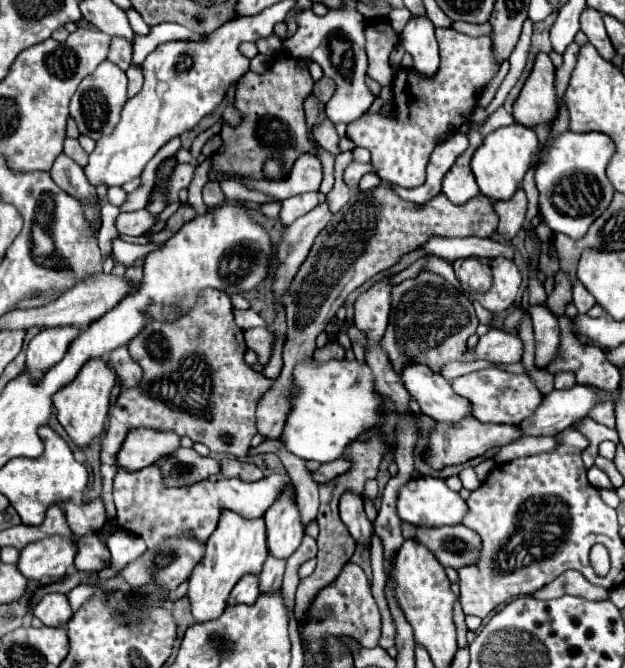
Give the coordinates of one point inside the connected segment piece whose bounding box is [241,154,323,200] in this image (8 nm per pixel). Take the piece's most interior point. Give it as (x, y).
(306, 176)

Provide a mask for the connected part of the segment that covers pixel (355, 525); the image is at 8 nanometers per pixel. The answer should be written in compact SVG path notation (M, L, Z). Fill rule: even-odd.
M351 492L343 494L341 502L339 502L339 512L341 512L341 520L349 528L349 534L353 536L353 540L369 548L371 538L373 538L373 524L365 516L361 496L351 494Z

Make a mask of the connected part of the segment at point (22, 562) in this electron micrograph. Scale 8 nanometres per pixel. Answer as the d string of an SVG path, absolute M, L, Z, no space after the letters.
M77 536L43 538L21 550L17 568L27 580L63 578L77 556Z

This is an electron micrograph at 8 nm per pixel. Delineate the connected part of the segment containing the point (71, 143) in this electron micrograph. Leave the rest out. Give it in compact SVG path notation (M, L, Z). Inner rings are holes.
M67 138L67 140L65 140L63 152L65 152L69 158L73 158L81 168L85 168L87 162L89 162L89 154L87 154L87 152L79 146L79 142L73 140L73 138Z

